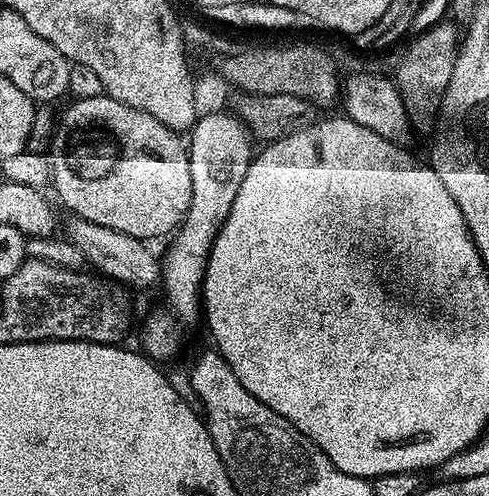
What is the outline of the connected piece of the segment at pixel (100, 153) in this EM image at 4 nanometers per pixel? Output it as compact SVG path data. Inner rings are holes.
M108 95L75 99L57 117L54 125L54 136L50 139L48 149L48 167L50 169L50 184L58 195L58 200L67 209L67 213L84 218L88 222L96 222L100 226L108 226L108 230L116 230L120 234L132 234L132 238L153 242L157 236L169 237L185 220L192 202L192 170L190 169L190 154L183 137L174 132L164 122L156 122L152 114L144 114L144 110L136 110L132 106L124 106L124 102L116 102Z

